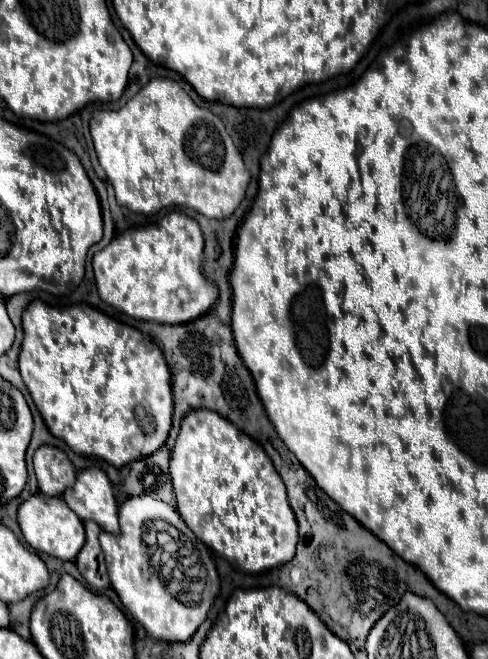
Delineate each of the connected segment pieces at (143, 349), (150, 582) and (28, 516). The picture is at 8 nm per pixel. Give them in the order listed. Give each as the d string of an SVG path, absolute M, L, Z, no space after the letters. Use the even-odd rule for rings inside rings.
M34 301L32 307L28 307L28 311L24 311L22 315L22 327L24 327L24 343L22 343L20 351L20 373L22 373L22 379L32 395L32 401L34 405L38 407L46 427L50 429L50 433L62 441L66 441L66 445L76 453L76 455L84 455L84 457L100 457L104 459L106 463L114 465L114 467L124 467L140 457L146 457L146 455L152 455L156 449L160 449L166 439L168 439L168 431L170 431L170 425L172 425L172 381L170 381L170 369L166 365L166 359L160 351L160 347L146 339L138 329L130 327L130 325L124 325L108 315L104 315L102 311L86 305L86 303L78 303L78 305L70 305L70 307L62 307L62 309L56 309L56 307L50 307L42 301Z
M148 495L130 497L128 501L124 501L124 503L120 505L120 535L110 535L110 533L102 531L102 533L100 533L100 545L102 545L102 551L104 551L104 555L106 555L106 567L108 567L108 575L110 575L110 581L112 581L114 591L118 593L120 601L124 603L124 607L132 613L132 617L134 617L138 623L142 623L142 627L148 631L148 635L152 635L152 637L158 639L158 641L188 641L188 639L196 633L196 629L200 627L200 623L208 617L208 611L210 611L210 607L212 607L212 603L214 603L214 599L216 599L216 595L218 595L218 591L220 591L220 579L218 579L216 565L214 565L214 561L212 561L212 555L210 555L208 547L206 547L204 543L200 543L194 535L192 535L192 539L188 539L188 535L180 535L180 531L178 531L176 527L172 527L170 523L164 523L164 519L158 519L158 514L156 516L156 501L150 499ZM138 517L152 517L152 519L147 522L158 520L156 521L156 527L146 527L146 529L144 529L144 541L142 541L142 535L140 535ZM160 533L164 533L164 543L146 543L148 537L152 537L152 541L158 541L158 535L160 535Z
M42 493L28 497L18 509L18 523L24 539L32 549L58 557L62 561L74 561L86 541L82 519L78 519L74 511L70 511L70 507L64 503L62 497L48 497Z

